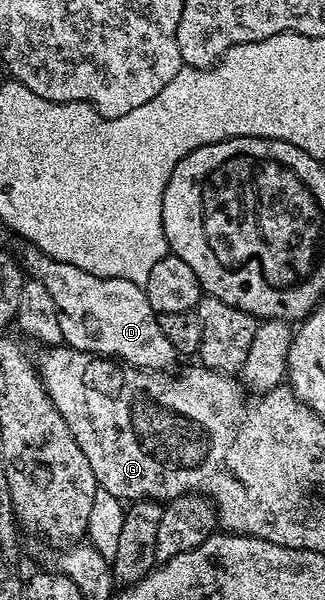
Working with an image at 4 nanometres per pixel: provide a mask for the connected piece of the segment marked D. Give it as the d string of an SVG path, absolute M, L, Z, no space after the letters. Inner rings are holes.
M26 245L25 251L19 254L19 261L24 273L29 278L39 280L51 300L55 300L55 312L59 312L59 328L63 332L63 343L72 350L82 350L88 354L95 354L98 358L111 358L120 360L126 366L136 366L138 370L156 370L165 372L170 369L173 361L179 358L176 350L171 348L167 336L157 323L157 315L151 308L142 287L131 284L131 280L118 278L96 278L91 272L83 272L83 268L75 268L75 264L63 264L47 256L39 248Z

